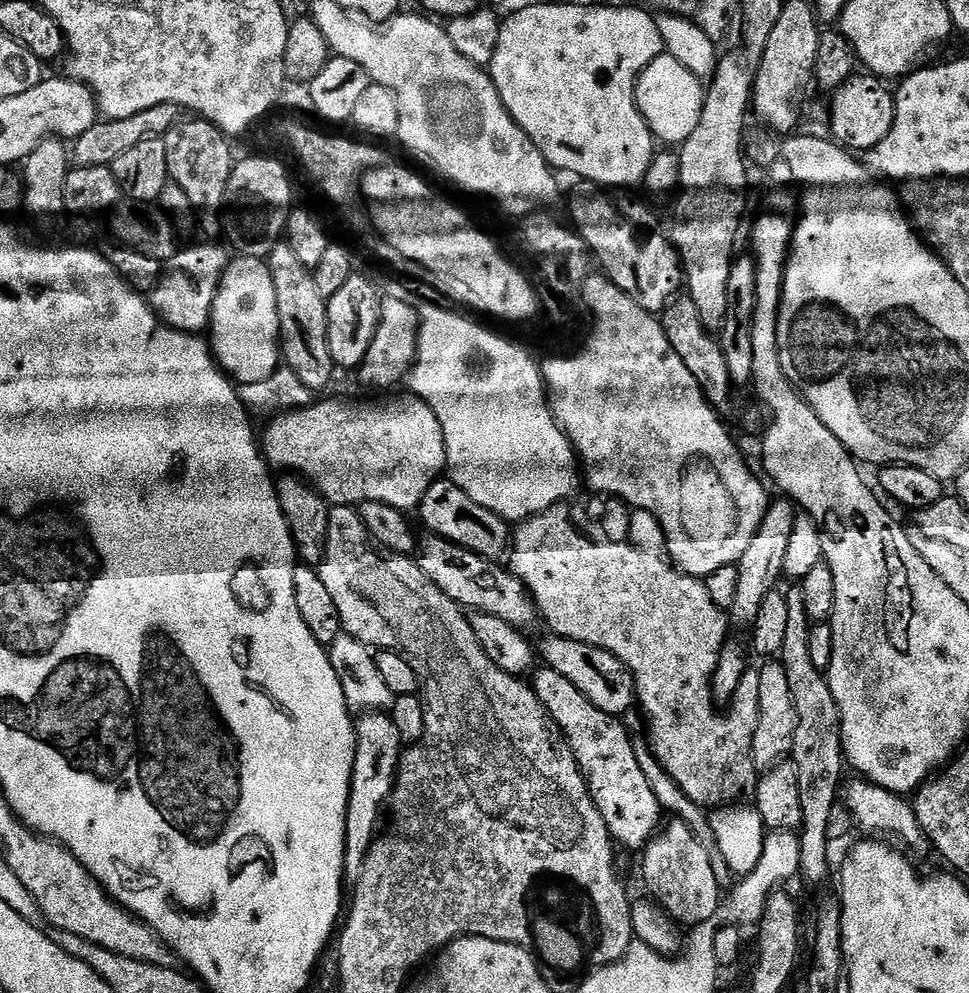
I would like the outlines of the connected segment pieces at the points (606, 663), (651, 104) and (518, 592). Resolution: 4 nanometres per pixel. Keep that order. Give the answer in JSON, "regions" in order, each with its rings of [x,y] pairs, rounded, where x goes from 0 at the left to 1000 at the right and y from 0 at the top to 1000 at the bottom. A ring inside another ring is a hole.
{"regions":[[[[573,638],[562,641],[562,645],[555,649],[556,664],[558,661],[561,664],[558,666],[564,672],[576,675],[580,683],[592,687],[592,691],[596,691],[596,695],[601,695],[601,699],[605,699],[605,703],[613,707],[613,711],[617,711],[617,715],[637,723],[644,723],[651,713],[657,712],[654,679],[648,674],[646,667],[642,667],[642,663],[634,663],[634,659],[617,651],[605,651],[605,647],[592,647],[588,642],[580,642]]],[[[685,53],[675,58],[659,77],[655,89],[655,101],[674,138],[680,144],[681,142],[687,144],[684,146],[701,147],[716,135],[717,128],[724,119],[728,92],[725,82],[712,74],[712,70],[709,70],[708,66],[695,55]]],[[[442,538],[439,541],[431,548],[431,567],[440,582],[444,582],[460,602],[484,617],[496,616],[518,622],[518,626],[526,626],[526,630],[542,638],[548,637],[548,632],[558,627],[549,597],[521,569],[519,572],[519,567],[503,564],[455,540]]]]}

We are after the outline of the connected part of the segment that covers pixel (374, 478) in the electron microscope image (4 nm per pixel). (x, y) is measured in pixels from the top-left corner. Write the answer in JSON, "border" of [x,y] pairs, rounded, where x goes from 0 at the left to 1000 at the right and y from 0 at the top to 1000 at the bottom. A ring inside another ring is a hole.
{"border":[[[418,397],[418,399],[409,399],[406,403],[380,403],[377,407],[358,407],[355,403],[334,403],[323,405],[318,411],[309,411],[302,415],[293,415],[289,419],[282,419],[276,424],[277,427],[270,431],[270,454],[272,462],[277,464],[282,472],[293,471],[294,476],[304,477],[323,488],[327,495],[338,505],[343,510],[370,510],[378,506],[398,506],[398,510],[407,510],[413,516],[418,518],[432,513],[436,502],[440,493],[450,483],[459,478],[462,462],[460,461],[460,445],[456,437],[456,425],[452,425],[452,417],[448,417],[446,410],[434,401]]]}

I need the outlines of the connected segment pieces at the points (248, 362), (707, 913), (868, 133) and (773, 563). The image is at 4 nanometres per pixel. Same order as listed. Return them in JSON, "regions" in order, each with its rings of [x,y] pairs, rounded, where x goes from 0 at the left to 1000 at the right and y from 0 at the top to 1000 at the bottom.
{"regions":[[[[246,258],[236,263],[219,309],[219,350],[226,367],[247,388],[270,385],[289,369],[289,329],[283,282],[269,259]]],[[[698,824],[695,827],[695,830],[686,829],[664,855],[668,901],[702,933],[738,926],[745,897],[737,884],[732,861],[724,856],[723,849],[713,840],[705,825]]],[[[884,75],[858,94],[859,110],[854,113],[854,125],[859,128],[857,137],[862,144],[880,154],[891,155],[906,147],[906,143],[918,135],[918,127],[923,127],[925,99],[922,90],[912,85],[915,84],[909,78]]],[[[812,502],[798,503],[791,514],[791,522],[786,522],[786,530],[782,530],[782,538],[778,538],[773,552],[766,557],[766,562],[759,568],[762,574],[762,599],[757,601],[757,610],[753,614],[756,629],[775,630],[782,622],[782,614],[786,610],[786,602],[791,598],[802,595],[804,584],[809,580],[811,570],[811,554],[815,551],[815,542],[819,539],[819,526],[824,513]]]]}

